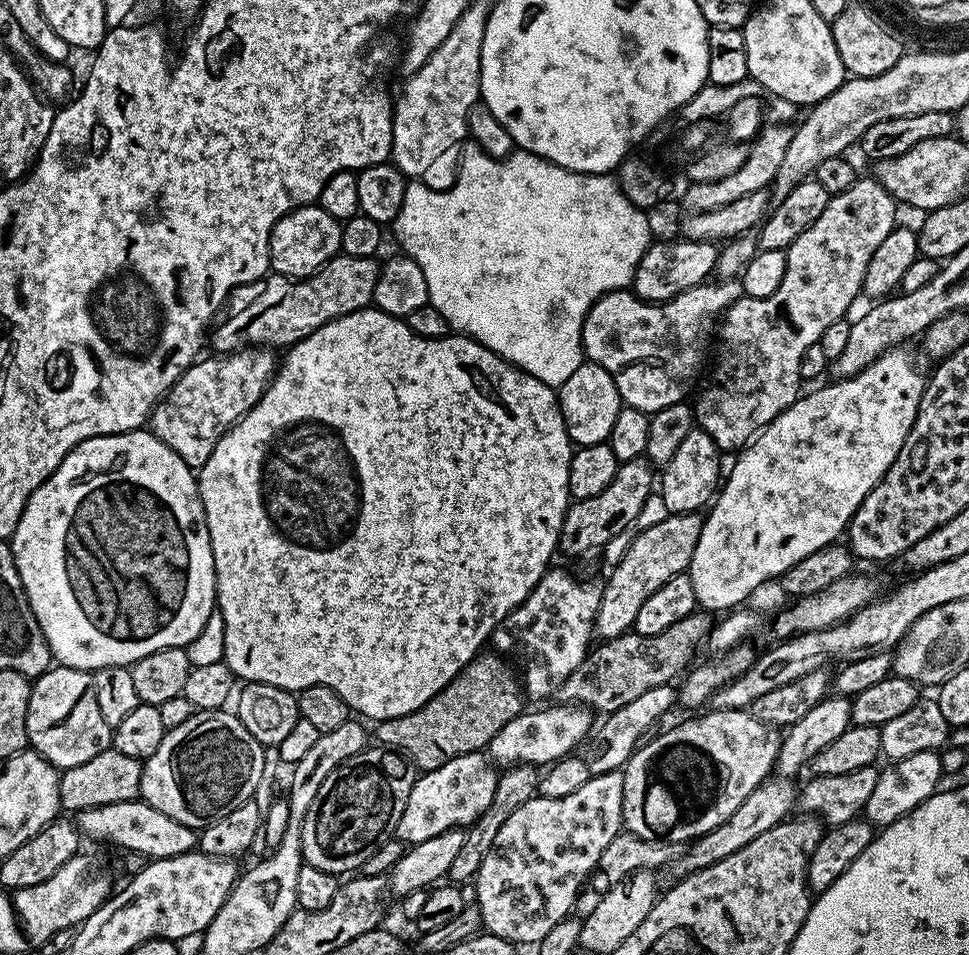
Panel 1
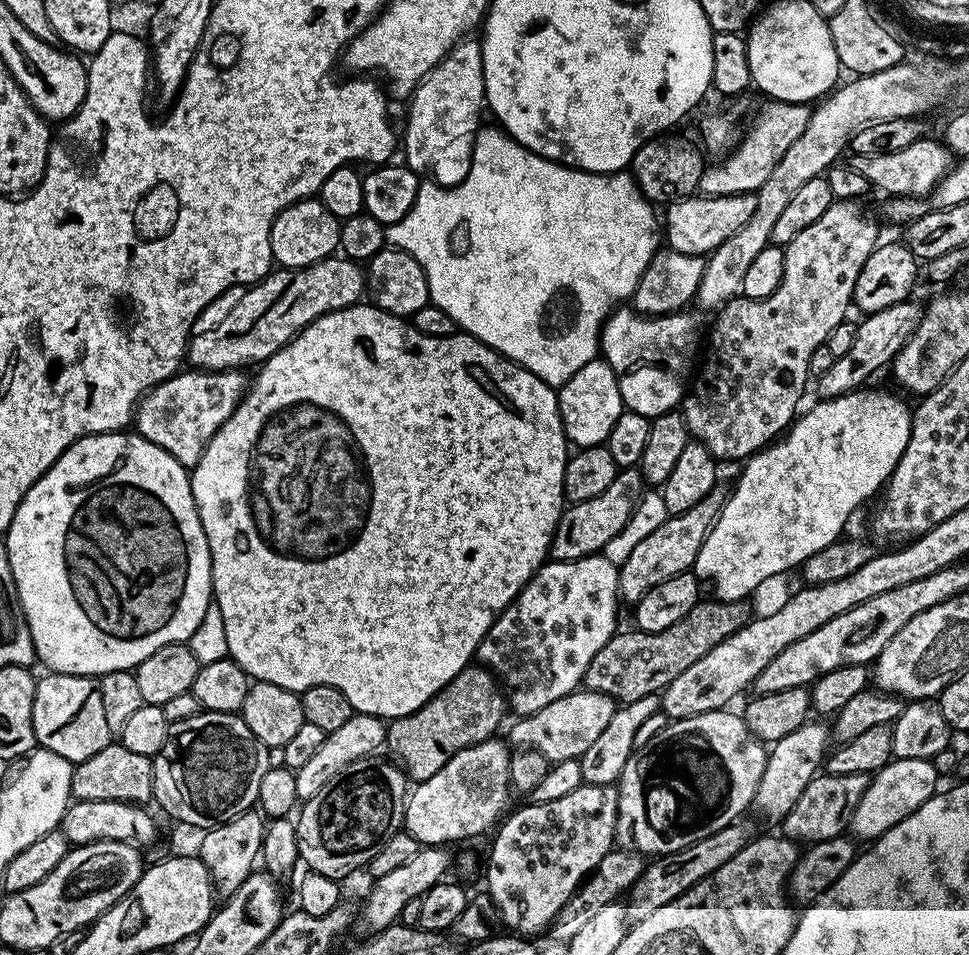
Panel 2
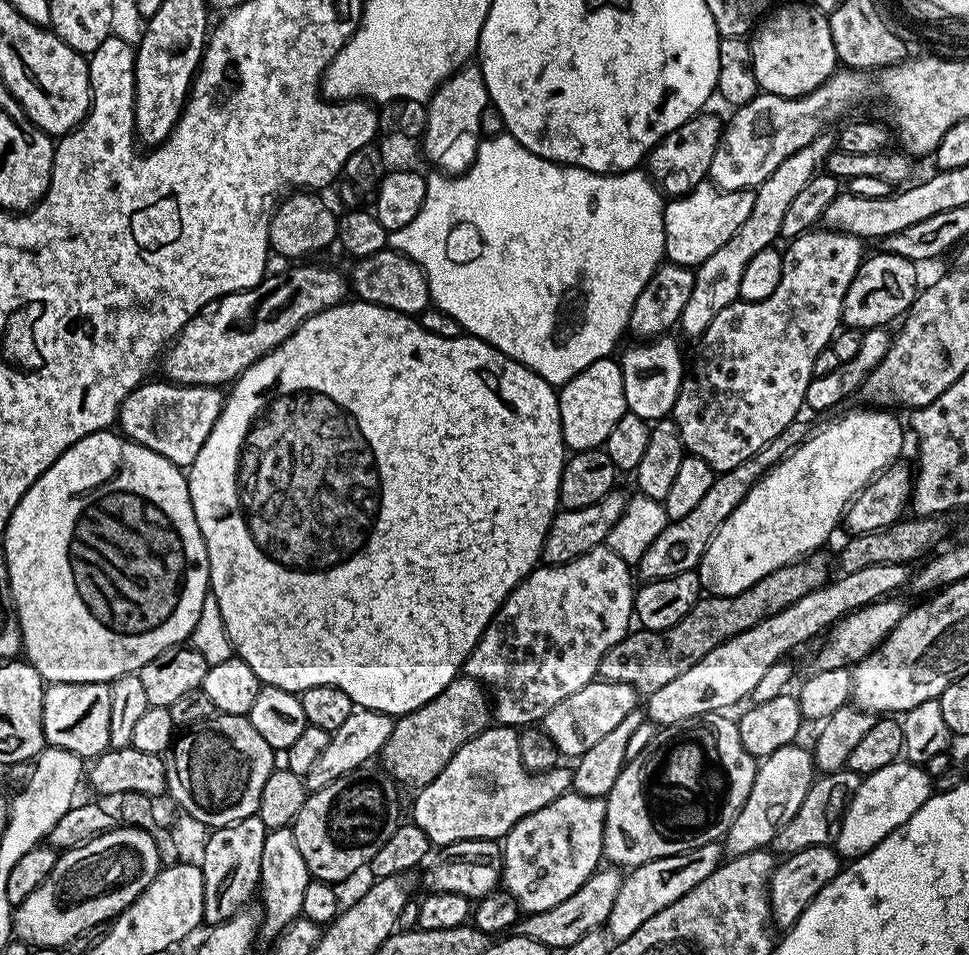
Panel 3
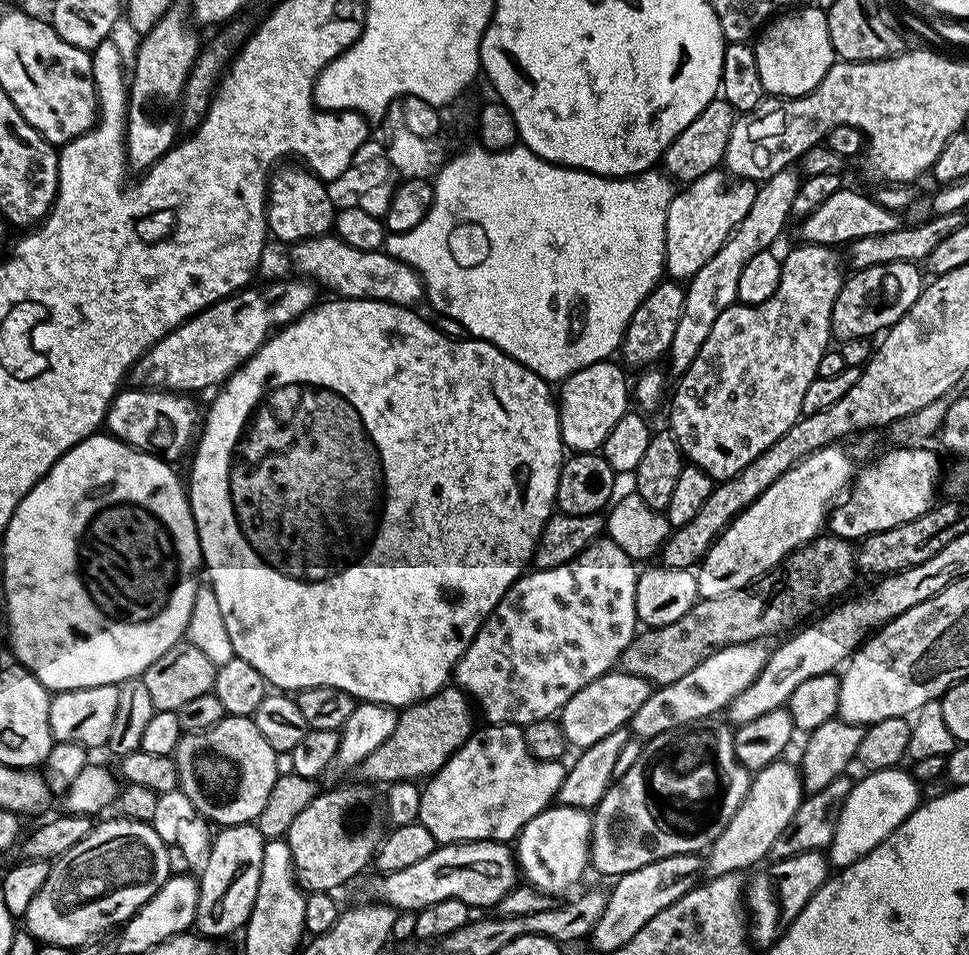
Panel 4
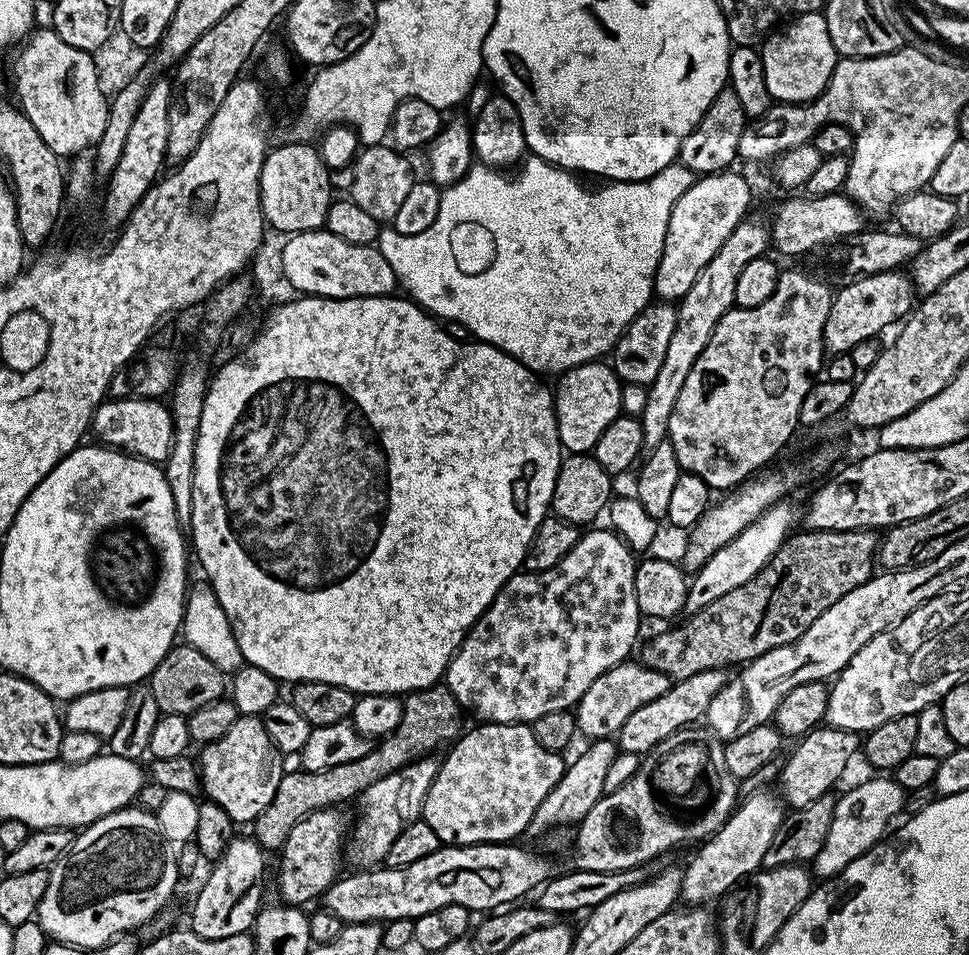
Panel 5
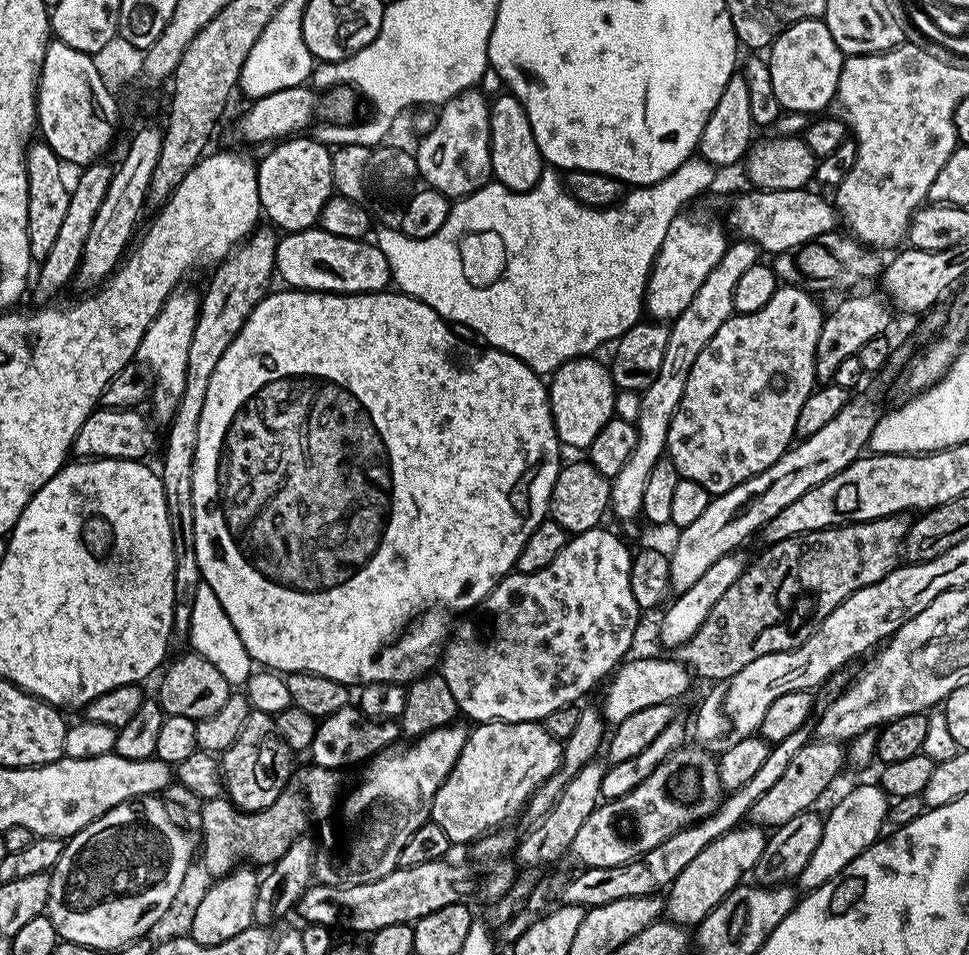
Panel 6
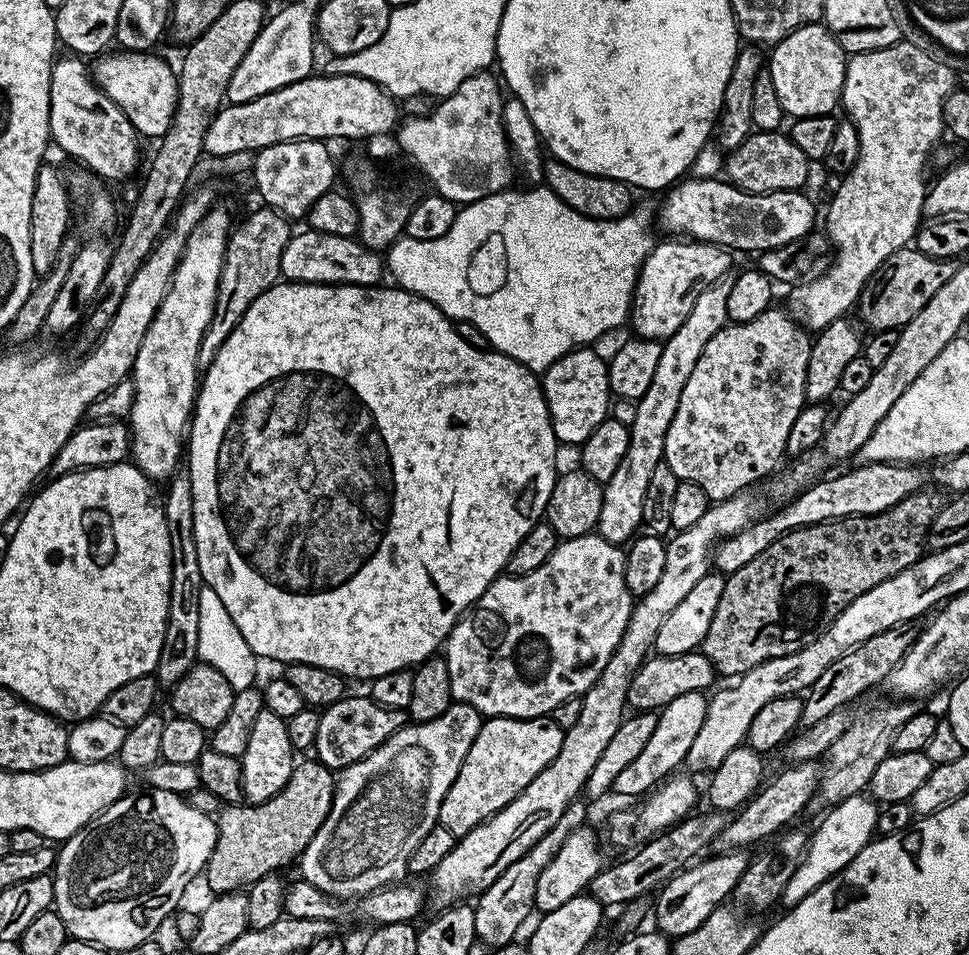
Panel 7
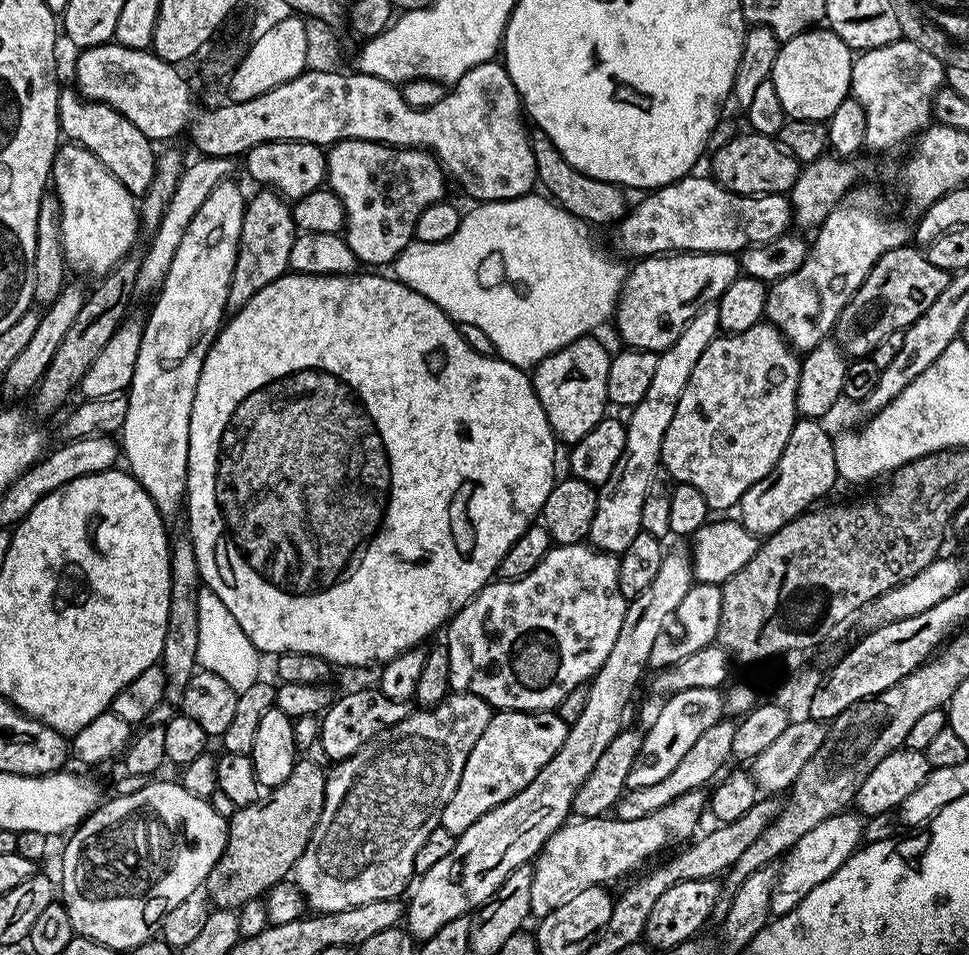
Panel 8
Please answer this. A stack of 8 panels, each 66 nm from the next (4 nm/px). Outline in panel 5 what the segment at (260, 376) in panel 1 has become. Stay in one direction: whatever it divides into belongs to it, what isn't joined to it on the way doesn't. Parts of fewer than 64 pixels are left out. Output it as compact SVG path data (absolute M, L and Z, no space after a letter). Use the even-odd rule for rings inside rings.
M131 396L114 400L105 399L92 415L91 435L96 435L95 443L105 448L115 448L137 456L140 460L151 460L163 465L168 459L174 438L174 422L171 407L163 399L143 400L141 396Z

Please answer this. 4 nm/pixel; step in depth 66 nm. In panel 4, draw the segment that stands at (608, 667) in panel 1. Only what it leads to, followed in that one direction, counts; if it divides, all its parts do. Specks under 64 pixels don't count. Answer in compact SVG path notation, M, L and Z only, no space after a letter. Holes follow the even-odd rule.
M821 534L784 557L771 573L772 584L760 582L718 598L701 598L678 622L637 631L630 646L620 655L619 667L653 686L678 682L678 678L690 674L694 666L728 644L764 642L775 632L795 629L801 623L799 620L803 616L811 617L819 604L835 601L838 598L835 596L851 586L852 575L857 572L853 545L838 536Z

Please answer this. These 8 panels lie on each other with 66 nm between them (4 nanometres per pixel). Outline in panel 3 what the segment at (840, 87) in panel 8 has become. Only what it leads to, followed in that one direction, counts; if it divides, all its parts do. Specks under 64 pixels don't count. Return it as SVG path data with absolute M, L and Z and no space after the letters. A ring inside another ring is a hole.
M808 2L788 4L785 8L780 6L767 13L759 21L750 43L754 74L760 83L761 93L804 96L814 91L819 84L825 84L838 68L828 16Z

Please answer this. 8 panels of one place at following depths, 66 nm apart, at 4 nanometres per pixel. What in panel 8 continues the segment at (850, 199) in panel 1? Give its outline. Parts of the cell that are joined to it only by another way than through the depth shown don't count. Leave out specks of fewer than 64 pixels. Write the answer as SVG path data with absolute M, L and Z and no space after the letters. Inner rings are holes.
M767 322L750 326L745 332L717 335L710 346L702 350L702 358L698 358L690 382L686 382L686 390L682 390L682 398L678 398L678 410L674 410L670 426L666 426L660 462L669 477L675 483L694 486L694 490L706 498L709 509L720 511L717 513L735 509L742 494L746 494L754 482L766 478L782 450L786 450L790 430L798 419L796 395L800 362L801 357L783 334Z

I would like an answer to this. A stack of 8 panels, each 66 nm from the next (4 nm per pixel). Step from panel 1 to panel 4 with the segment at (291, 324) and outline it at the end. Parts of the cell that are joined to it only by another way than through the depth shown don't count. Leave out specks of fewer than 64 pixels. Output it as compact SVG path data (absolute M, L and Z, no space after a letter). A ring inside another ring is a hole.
M307 278L295 279L280 280L265 288L249 286L191 316L133 362L127 383L134 388L181 394L197 394L203 388L223 385L266 343L274 330L300 319L317 303L317 285Z

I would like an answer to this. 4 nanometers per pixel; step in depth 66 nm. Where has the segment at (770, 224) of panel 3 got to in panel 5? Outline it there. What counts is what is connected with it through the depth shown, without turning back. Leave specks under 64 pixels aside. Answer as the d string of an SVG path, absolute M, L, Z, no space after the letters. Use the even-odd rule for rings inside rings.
M745 218L739 226L722 242L722 250L706 262L702 274L694 281L694 286L678 302L678 326L674 326L674 335L670 337L670 347L666 350L666 359L662 362L662 370L658 370L658 378L647 385L648 397L644 400L644 413L639 413L638 419L644 431L645 449L658 446L658 442L666 439L670 426L670 414L674 410L674 402L678 402L678 394L682 390L682 382L690 375L694 362L698 362L698 354L706 350L706 342L714 334L714 326L731 310L736 302L734 286L738 286L738 278L742 269L754 258L765 255L770 248L770 228L760 220Z

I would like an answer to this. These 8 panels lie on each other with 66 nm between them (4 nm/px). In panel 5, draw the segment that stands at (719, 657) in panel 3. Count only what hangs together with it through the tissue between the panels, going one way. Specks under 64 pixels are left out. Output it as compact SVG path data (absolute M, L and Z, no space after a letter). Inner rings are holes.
M722 668L702 670L685 680L678 680L666 690L666 694L654 698L654 702L646 702L646 706L634 710L626 722L622 722L618 733L618 748L620 752L648 752L658 742L670 738L682 728L695 725L699 718L707 717L710 702L714 702L714 694L722 690L726 682L726 672Z

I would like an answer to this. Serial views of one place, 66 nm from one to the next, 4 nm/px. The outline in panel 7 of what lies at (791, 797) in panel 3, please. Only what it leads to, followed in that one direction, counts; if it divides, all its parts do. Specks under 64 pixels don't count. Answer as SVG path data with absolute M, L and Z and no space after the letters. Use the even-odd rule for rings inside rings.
M737 850L725 852L715 858L717 860L701 859L691 866L685 867L655 893L655 931L662 932L669 938L690 934L690 930L698 930L698 926L702 926L702 922L706 922L706 918L710 918L710 914L714 914L716 907L725 903L735 893L738 878L742 878L742 874L748 868L749 853Z

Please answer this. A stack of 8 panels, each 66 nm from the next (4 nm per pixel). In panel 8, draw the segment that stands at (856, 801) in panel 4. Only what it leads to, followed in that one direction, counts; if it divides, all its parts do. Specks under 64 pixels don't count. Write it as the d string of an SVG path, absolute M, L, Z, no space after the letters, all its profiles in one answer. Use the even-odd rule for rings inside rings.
M845 810L837 816L826 818L826 822L818 822L814 830L809 830L792 847L792 851L783 857L780 864L780 877L778 882L772 887L772 911L773 917L784 916L790 910L794 910L830 874L834 874L848 859L853 852L861 847L862 820L855 811Z

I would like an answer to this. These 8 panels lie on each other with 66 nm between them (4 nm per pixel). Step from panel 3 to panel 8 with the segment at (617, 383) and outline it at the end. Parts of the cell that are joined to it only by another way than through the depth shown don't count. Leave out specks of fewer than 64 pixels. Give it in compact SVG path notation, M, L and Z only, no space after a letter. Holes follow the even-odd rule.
M591 335L579 336L574 342L570 342L562 350L542 358L542 362L536 365L531 373L532 385L538 394L538 402L542 402L542 410L546 410L546 418L552 427L552 433L556 435L557 441L566 442L565 445L577 444L582 437L590 434L594 426L600 420L605 419L604 408L609 407L608 395L606 394L606 374L608 373L608 362L610 352L607 352L598 341L592 340Z

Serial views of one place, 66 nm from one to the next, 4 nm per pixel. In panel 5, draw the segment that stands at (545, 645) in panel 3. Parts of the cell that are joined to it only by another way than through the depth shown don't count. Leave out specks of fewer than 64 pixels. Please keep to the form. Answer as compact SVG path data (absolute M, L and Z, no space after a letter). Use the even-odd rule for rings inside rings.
M607 527L600 528L597 532L585 531L580 541L558 562L558 566L550 566L550 570L541 572L519 571L511 576L500 588L500 593L490 602L490 606L476 620L476 624L464 636L460 649L452 656L448 663L448 671L444 673L442 680L454 694L454 698L460 703L461 708L472 712L480 722L490 724L528 724L531 721L542 718L542 714L550 714L550 710L575 709L586 690L593 685L599 675L606 673L615 664L625 663L628 656L637 647L636 635L640 632L642 617L638 610L638 598L634 598L634 574L638 563L637 557L631 548Z

